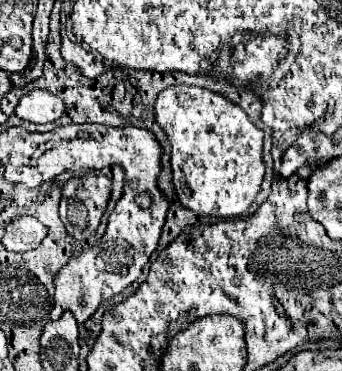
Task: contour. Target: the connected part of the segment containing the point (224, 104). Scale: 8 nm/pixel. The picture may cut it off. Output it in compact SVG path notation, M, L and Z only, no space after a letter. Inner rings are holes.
M176 84L176 86L168 86L166 90L162 90L158 94L156 120L164 128L164 132L168 134L168 140L172 144L172 154L170 154L172 176L174 176L178 200L184 208L188 208L196 214L234 218L234 216L244 214L252 206L256 194L260 192L260 184L264 178L264 160L262 160L264 132L250 122L248 114L238 104L234 104L232 100L224 98L222 94L206 90L206 88ZM182 182L188 184L188 188L192 192L190 196L184 194L184 190L180 186Z

